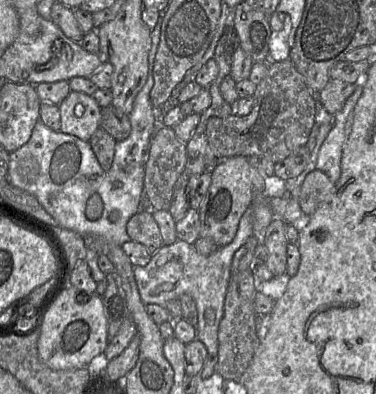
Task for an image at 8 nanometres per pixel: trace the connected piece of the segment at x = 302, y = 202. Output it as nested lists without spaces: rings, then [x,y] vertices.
[[[315,169],[305,177],[301,185],[298,199],[300,208],[304,214],[311,215],[334,191],[335,183],[324,172]]]

